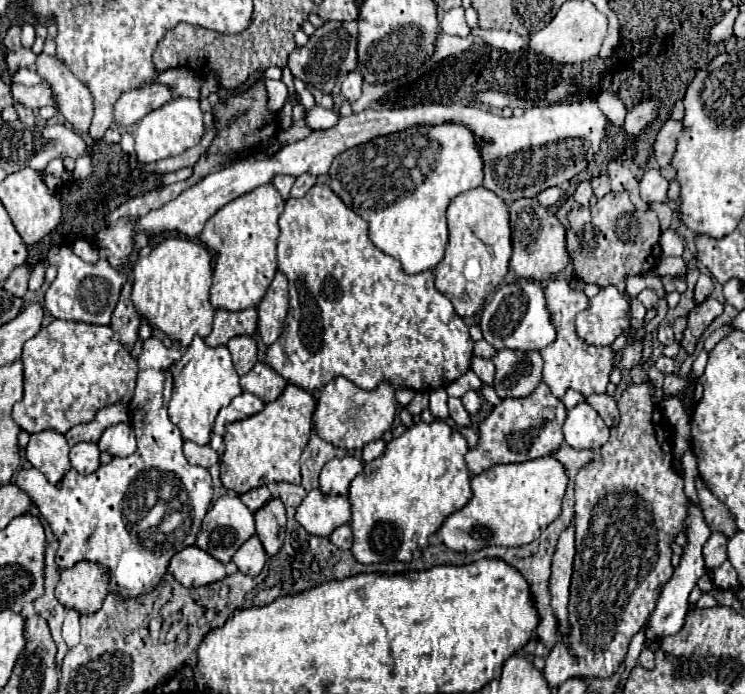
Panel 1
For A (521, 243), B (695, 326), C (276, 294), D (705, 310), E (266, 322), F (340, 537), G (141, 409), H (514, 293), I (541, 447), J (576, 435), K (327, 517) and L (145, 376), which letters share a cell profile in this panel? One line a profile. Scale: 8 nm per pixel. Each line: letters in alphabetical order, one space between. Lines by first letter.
A
B D
C E
F
G L
H
I
J
K

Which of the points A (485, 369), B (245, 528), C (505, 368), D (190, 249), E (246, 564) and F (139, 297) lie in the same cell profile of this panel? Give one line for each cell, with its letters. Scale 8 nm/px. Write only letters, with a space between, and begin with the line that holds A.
A
B
C
D F
E

